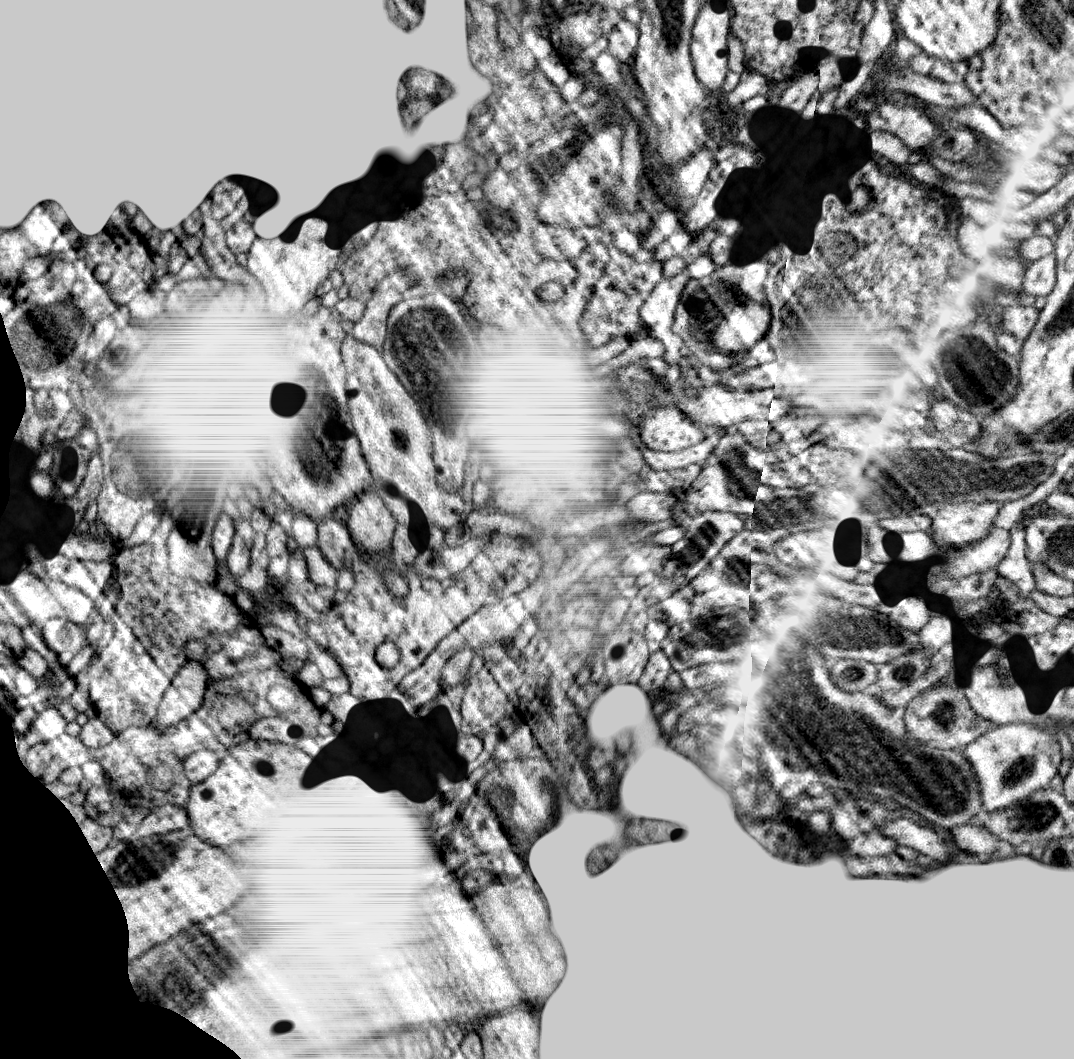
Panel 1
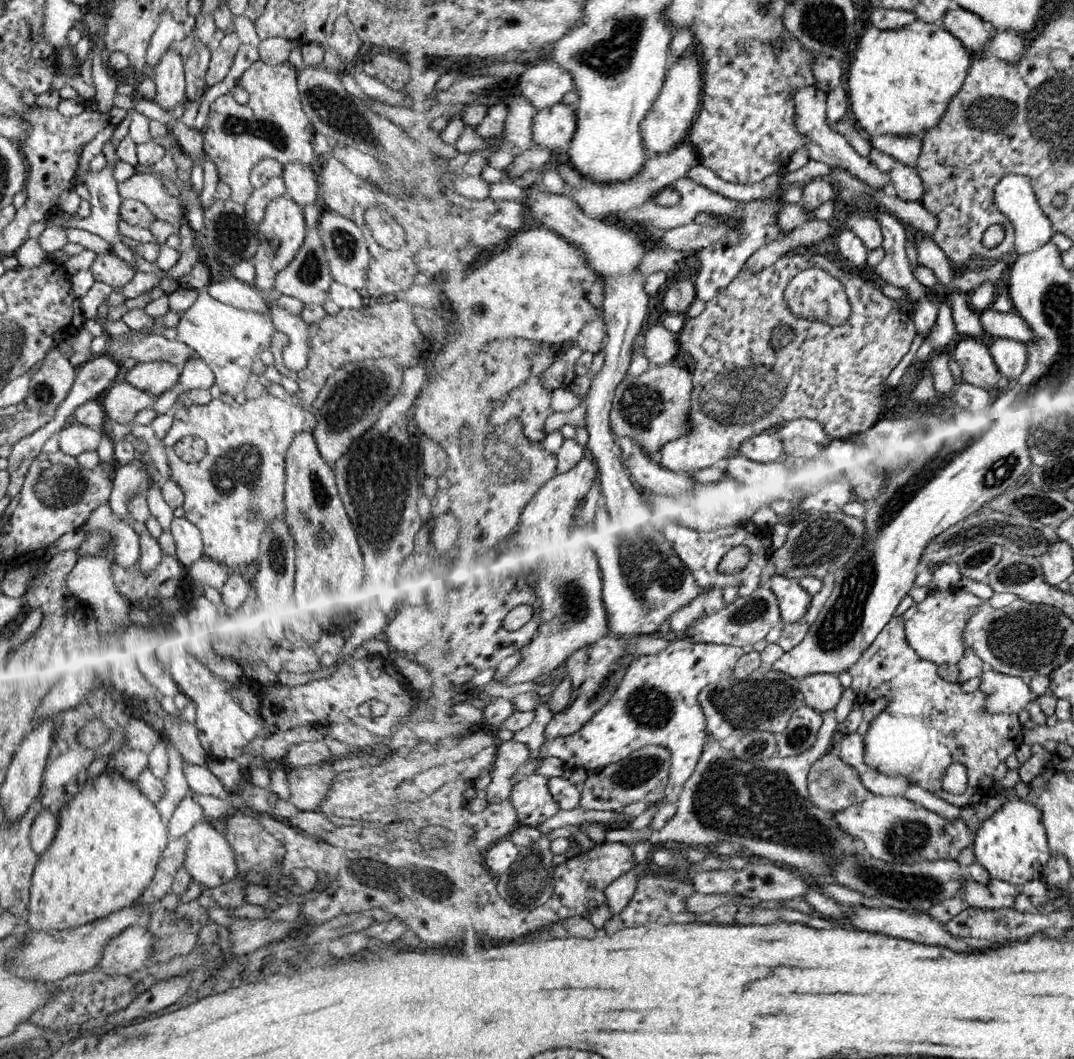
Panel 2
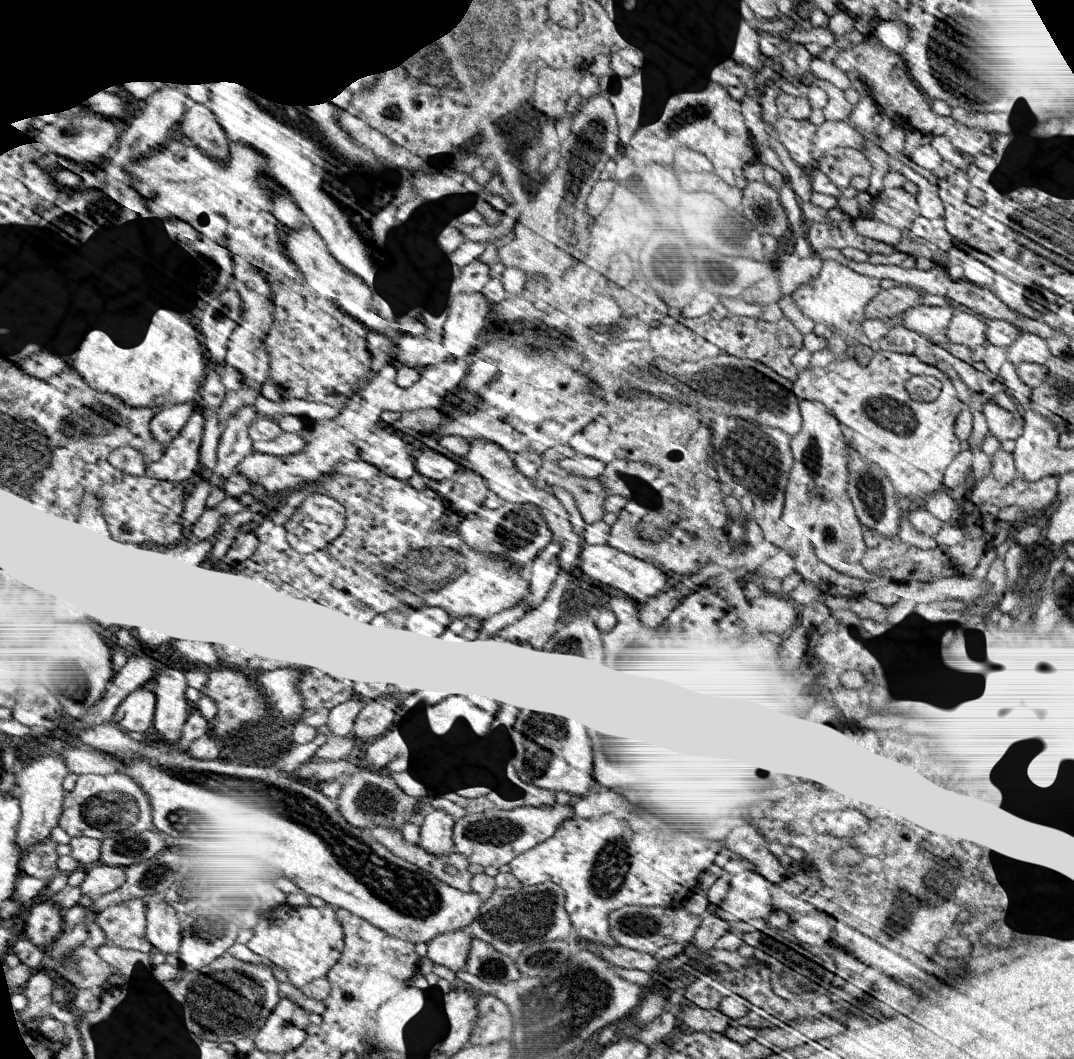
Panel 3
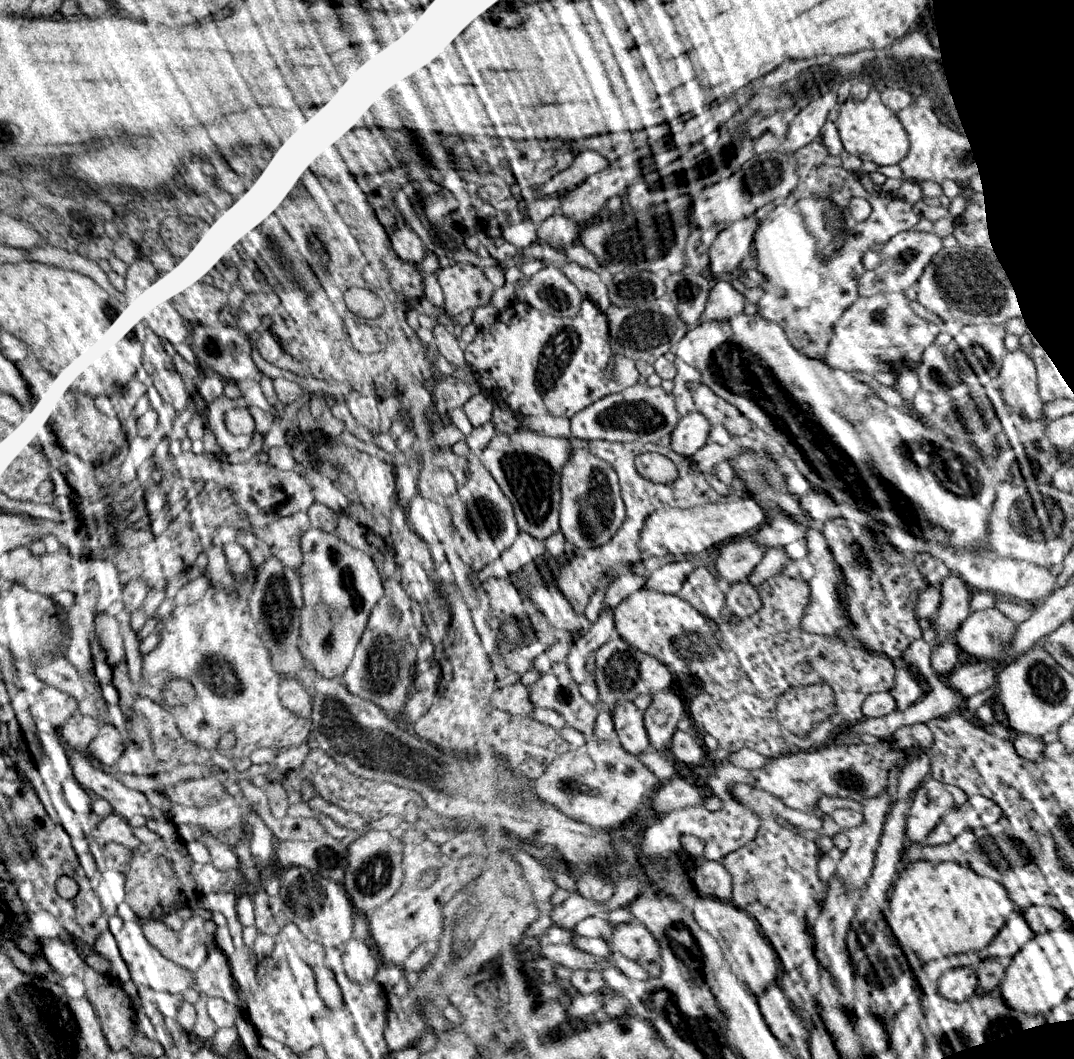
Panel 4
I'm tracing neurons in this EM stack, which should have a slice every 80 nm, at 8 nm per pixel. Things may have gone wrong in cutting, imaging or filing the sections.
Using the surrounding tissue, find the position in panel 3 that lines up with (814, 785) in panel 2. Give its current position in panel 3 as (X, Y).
(505, 1020)

